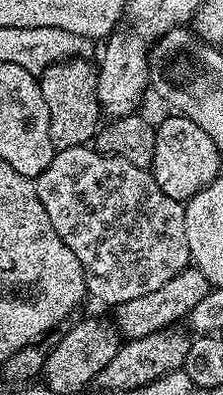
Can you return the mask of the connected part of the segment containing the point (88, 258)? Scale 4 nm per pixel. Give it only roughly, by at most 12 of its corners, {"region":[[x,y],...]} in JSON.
{"region":[[88,145],[33,182],[87,295],[118,305],[191,263],[185,206]]}

